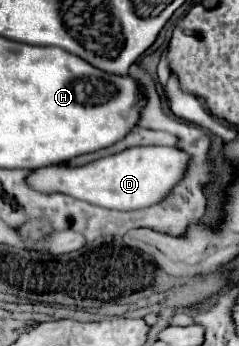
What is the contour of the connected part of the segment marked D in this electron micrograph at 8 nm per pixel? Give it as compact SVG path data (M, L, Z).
M130 147L80 167L72 167L68 163L40 167L28 175L26 183L38 193L62 193L98 207L132 211L162 201L164 195L168 195L168 191L182 179L186 163L188 155L176 147Z

